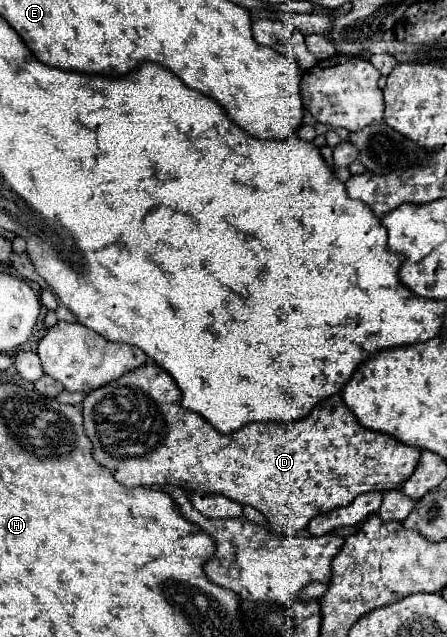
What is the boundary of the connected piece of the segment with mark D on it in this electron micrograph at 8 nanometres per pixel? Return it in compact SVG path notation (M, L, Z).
M146 362L122 374L114 382L92 390L82 402L82 414L84 430L94 446L94 460L112 470L114 478L122 486L156 488L172 484L184 490L222 494L242 506L248 504L260 510L268 518L273 531L288 536L308 528L312 518L348 506L358 494L398 488L410 478L420 458L418 448L406 446L384 432L360 426L354 414L344 406L340 394L320 400L308 416L296 422L258 422L246 424L232 434L222 434L200 414L180 406L180 388L174 378L154 362Z

